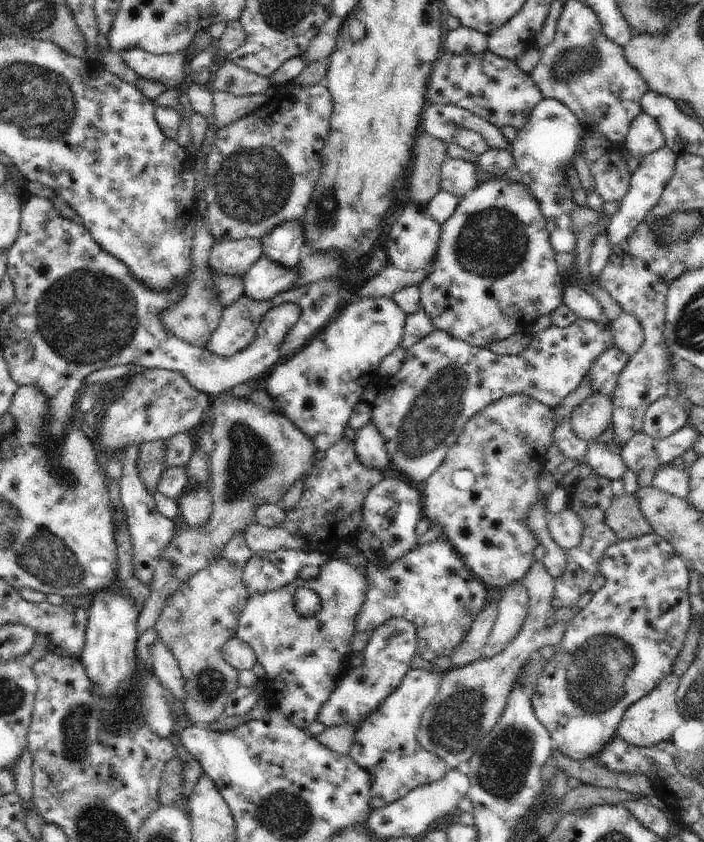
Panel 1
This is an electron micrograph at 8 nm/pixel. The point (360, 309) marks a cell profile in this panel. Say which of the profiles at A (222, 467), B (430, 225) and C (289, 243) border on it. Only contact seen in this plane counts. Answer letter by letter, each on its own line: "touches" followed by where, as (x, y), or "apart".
A: touches (297, 427)
B: apart
C: apart

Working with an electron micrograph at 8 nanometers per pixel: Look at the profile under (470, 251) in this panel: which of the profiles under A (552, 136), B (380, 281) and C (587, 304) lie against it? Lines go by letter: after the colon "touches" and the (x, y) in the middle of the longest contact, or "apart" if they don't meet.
A: touches (545, 222)
B: touches (428, 272)
C: touches (562, 294)

